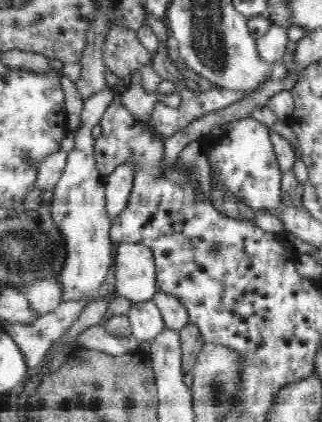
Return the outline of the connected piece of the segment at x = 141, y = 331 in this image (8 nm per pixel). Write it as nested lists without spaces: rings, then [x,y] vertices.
[[[154,301],[133,303],[128,311],[127,317],[132,327],[131,334],[139,342],[150,341],[165,328],[164,317]]]

